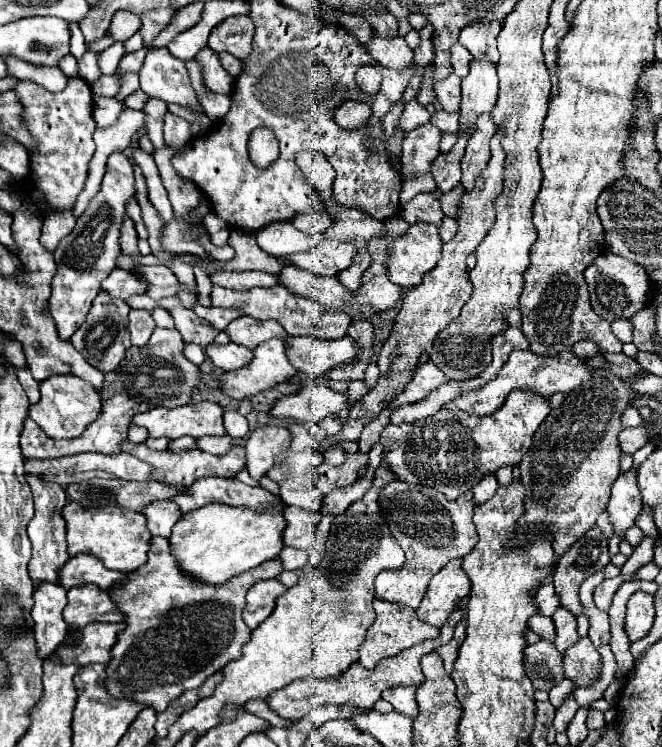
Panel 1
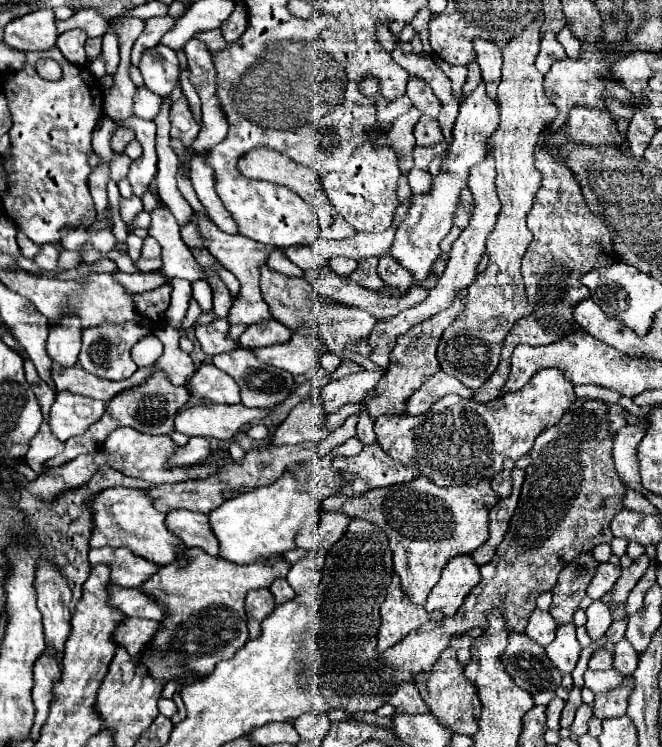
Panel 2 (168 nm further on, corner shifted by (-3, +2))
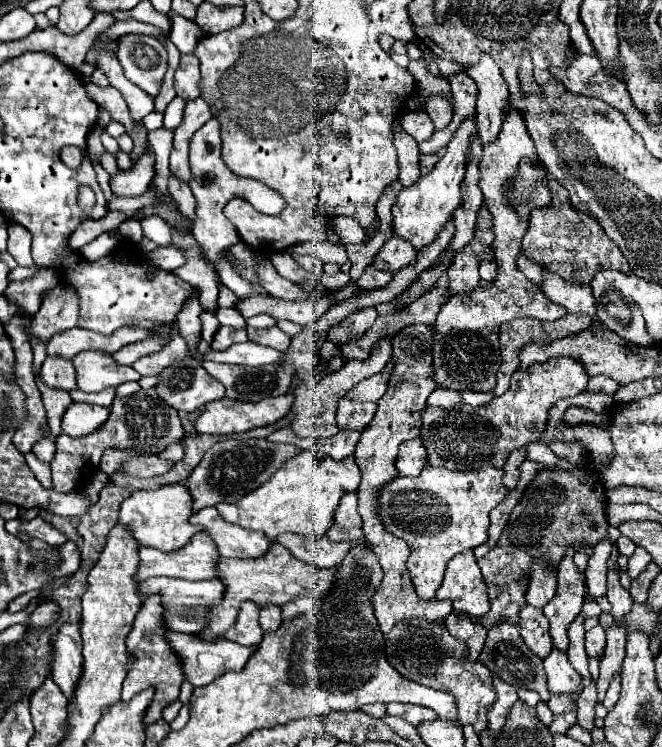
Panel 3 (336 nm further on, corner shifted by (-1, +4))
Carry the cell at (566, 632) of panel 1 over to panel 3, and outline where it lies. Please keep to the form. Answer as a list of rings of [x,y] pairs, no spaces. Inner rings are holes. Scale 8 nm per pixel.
[[[554,650],[544,658],[544,670],[548,676],[548,690],[554,694],[572,694],[580,684],[580,674],[572,668],[566,650]]]

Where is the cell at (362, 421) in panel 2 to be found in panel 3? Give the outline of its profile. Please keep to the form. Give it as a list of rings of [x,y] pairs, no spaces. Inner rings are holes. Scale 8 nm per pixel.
[[[346,430],[346,432],[338,432],[332,438],[324,438],[324,440],[316,440],[316,450],[322,454],[328,454],[334,460],[344,460],[348,458],[356,444],[358,444],[360,432],[358,430]]]

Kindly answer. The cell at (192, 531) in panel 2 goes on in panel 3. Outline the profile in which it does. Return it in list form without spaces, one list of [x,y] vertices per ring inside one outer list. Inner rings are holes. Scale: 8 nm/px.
[[[202,508],[190,516],[190,522],[202,526],[206,534],[214,540],[220,556],[226,558],[256,558],[262,556],[272,544],[268,538],[262,538],[258,532],[242,530],[236,524],[224,522],[216,508]]]

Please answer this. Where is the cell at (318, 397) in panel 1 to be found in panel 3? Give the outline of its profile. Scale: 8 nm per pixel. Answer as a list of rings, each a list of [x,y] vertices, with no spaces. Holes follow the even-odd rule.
[[[390,360],[386,364],[386,368],[370,378],[364,378],[362,382],[358,382],[350,394],[346,396],[348,400],[370,400],[370,402],[376,402],[382,398],[382,394],[386,392],[386,384],[388,384],[388,378],[390,378],[390,372],[394,368],[394,362]]]

